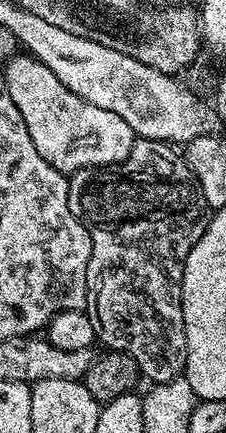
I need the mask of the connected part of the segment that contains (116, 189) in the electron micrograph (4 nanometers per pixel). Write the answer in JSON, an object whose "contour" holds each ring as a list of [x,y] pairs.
{"contour":[[[135,140],[128,159],[119,165],[102,165],[98,169],[77,169],[69,174],[68,207],[72,207],[72,215],[88,231],[92,239],[92,255],[86,272],[86,309],[94,319],[94,335],[97,344],[116,353],[126,353],[136,359],[139,374],[146,377],[154,385],[163,385],[169,381],[177,381],[186,371],[186,332],[184,331],[184,311],[182,310],[182,280],[184,279],[184,263],[188,259],[188,251],[196,247],[200,235],[204,235],[208,220],[208,206],[198,189],[194,179],[194,172],[188,168],[185,160],[173,153],[169,144],[160,141]]]}

